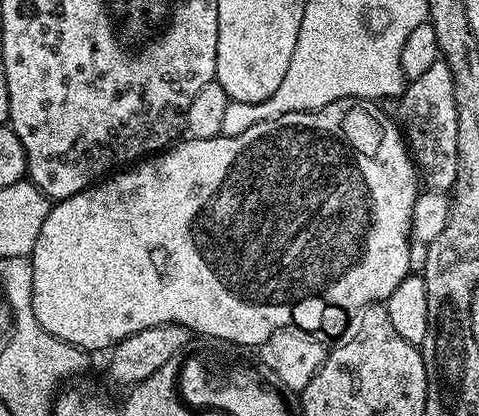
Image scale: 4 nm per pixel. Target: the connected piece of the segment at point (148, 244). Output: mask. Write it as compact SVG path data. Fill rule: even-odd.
M350 96L312 112L290 112L257 122L257 126L249 126L245 134L204 140L187 138L108 175L69 198L52 203L30 254L33 266L31 301L37 322L41 322L49 334L84 350L110 350L137 330L149 330L149 326L162 324L180 324L200 337L227 340L251 350L264 344L279 328L300 328L316 334L335 332L350 322L351 316L347 312L359 314L370 304L386 302L389 294L393 294L397 285L412 271L411 219L415 200L421 193L421 180L398 123L379 108L382 107L376 101ZM327 304L343 312L323 312Z

